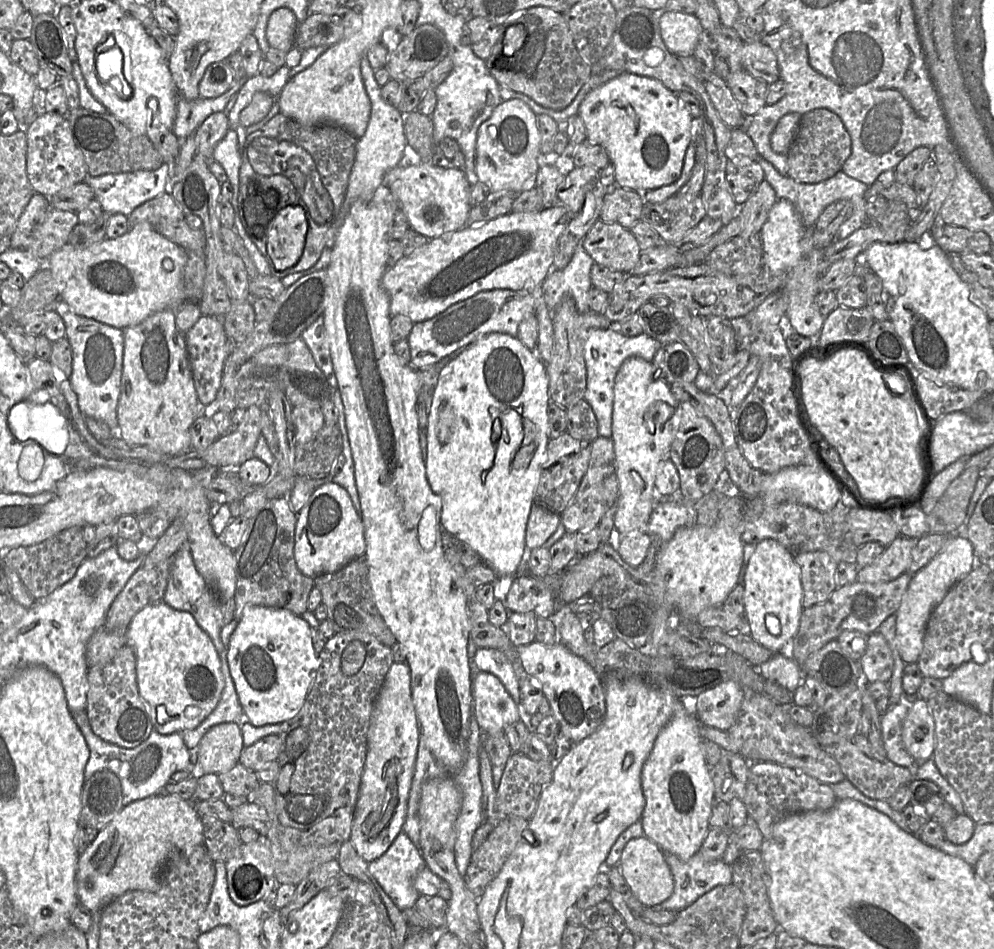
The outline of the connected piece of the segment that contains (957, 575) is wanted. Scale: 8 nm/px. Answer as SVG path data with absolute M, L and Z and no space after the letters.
M953 534L947 545L922 569L916 572L902 597L896 611L896 637L902 660L917 662L923 647L927 622L933 609L943 600L948 591L965 578L976 566L976 555L972 543Z

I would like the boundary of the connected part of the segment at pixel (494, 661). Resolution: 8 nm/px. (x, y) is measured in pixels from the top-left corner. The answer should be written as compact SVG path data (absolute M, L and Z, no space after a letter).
M479 648L473 660L479 671L497 676L513 700L520 705L519 664L513 663L501 651L491 648Z

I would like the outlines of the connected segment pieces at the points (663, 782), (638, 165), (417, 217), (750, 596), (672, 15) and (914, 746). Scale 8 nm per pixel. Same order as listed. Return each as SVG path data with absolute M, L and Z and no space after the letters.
M682 699L682 710L678 710L658 734L653 748L641 772L641 785L645 797L645 807L641 815L644 836L655 842L661 850L676 855L686 861L701 848L710 828L712 801L715 797L714 785L703 755L699 721L693 714L691 700Z
M623 72L591 91L578 115L586 129L586 140L602 146L615 167L615 184L631 190L651 190L674 183L681 175L684 158L692 142L693 117L677 94L654 78Z
M430 161L403 163L384 175L383 185L407 216L411 229L428 239L463 228L471 210L471 184L465 173L456 168L437 167Z
M775 540L761 541L747 564L743 587L745 618L751 636L774 654L789 653L804 611L801 572L794 555Z
M663 10L660 12L661 36L667 49L677 57L693 56L703 33L695 14Z
M918 697L908 710L902 725L902 741L915 763L932 758L935 724L926 700Z

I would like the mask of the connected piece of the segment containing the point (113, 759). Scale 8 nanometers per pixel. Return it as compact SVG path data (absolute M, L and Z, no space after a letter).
M85 710L77 711L72 716L90 752L84 770L84 779L89 779L96 771L103 769L113 772L121 783L123 806L153 794L162 793L164 786L170 782L172 774L177 771L188 771L191 777L196 778L204 775L199 769L199 753L198 762L195 764L196 770L190 763L190 750L186 747L181 733L162 735L153 730L149 737L138 746L124 748L97 736L91 729Z

